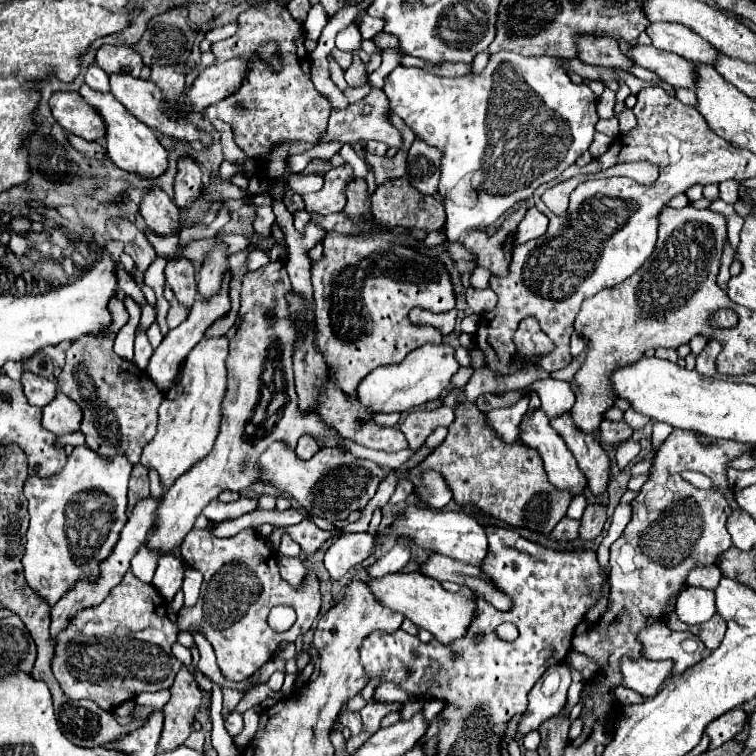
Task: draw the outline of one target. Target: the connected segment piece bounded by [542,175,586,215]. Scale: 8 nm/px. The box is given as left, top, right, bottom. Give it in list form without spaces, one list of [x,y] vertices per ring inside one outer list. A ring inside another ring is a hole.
[[[576,175],[572,179],[566,179],[566,181],[560,181],[556,183],[554,187],[546,189],[546,193],[542,195],[542,201],[546,203],[546,207],[556,213],[556,215],[566,215],[566,209],[568,209],[568,197],[570,193],[586,179],[586,175]]]

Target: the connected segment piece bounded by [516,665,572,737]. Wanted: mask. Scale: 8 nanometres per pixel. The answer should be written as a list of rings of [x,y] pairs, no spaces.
[[[552,665],[545,671],[528,695],[530,705],[518,723],[518,737],[536,731],[542,725],[542,721],[564,709],[570,681],[570,669],[566,665]]]

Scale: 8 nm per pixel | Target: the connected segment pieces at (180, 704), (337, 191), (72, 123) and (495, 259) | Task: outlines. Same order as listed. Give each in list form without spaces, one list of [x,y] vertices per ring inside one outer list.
[[[182,667],[176,675],[170,693],[172,697],[164,707],[164,731],[158,743],[160,751],[172,751],[188,739],[192,731],[190,727],[194,723],[194,713],[202,703],[202,691],[186,667]]]
[[[347,163],[332,168],[324,175],[324,185],[320,191],[304,195],[304,209],[310,215],[330,215],[342,211],[346,205],[346,185],[353,178],[353,170]]]
[[[54,93],[50,99],[54,119],[72,135],[86,141],[102,141],[106,125],[96,109],[82,99],[80,93]]]
[[[522,203],[516,211],[512,211],[502,229],[494,235],[486,235],[484,231],[470,231],[464,237],[464,245],[468,249],[472,249],[478,257],[476,265],[490,269],[492,273],[498,275],[506,275],[508,273],[508,265],[512,259],[512,245],[508,241],[514,241],[514,231],[518,227],[518,223],[522,221],[524,213],[526,213],[526,205]]]

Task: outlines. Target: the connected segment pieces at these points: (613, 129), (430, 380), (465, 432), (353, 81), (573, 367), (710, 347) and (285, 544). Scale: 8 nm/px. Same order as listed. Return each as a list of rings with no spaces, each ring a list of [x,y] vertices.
[[[616,117],[614,119],[600,119],[596,123],[596,131],[604,133],[608,137],[618,137],[620,135],[620,131],[618,131],[618,119]]]
[[[422,345],[408,353],[408,357],[398,365],[378,367],[366,375],[358,387],[358,399],[362,405],[372,407],[374,413],[408,411],[438,399],[444,387],[448,387],[452,375],[458,371],[458,361],[454,359],[454,347],[450,345]]]
[[[460,389],[452,391],[444,399],[444,405],[450,405],[456,413],[454,423],[448,427],[446,441],[434,449],[416,469],[410,471],[410,481],[418,485],[422,469],[436,469],[446,479],[454,493],[454,501],[460,507],[474,505],[482,515],[498,519],[506,525],[550,535],[558,521],[566,515],[572,495],[560,493],[550,485],[542,459],[534,449],[518,443],[502,443],[496,433],[486,427],[486,417],[474,403],[466,401],[456,407],[458,395]]]
[[[354,53],[354,61],[352,65],[346,69],[346,81],[348,81],[348,87],[360,87],[364,85],[368,79],[366,79],[366,63],[360,61],[358,53]]]
[[[588,343],[585,344],[584,351],[574,360],[571,361],[570,365],[565,367],[564,369],[552,372],[550,374],[550,377],[571,382],[574,379],[574,375],[576,371],[580,368],[580,365],[584,362],[584,357],[586,356],[586,353],[588,352]]]
[[[708,341],[704,351],[700,353],[700,357],[696,359],[696,371],[706,375],[706,377],[718,377],[718,379],[726,379],[722,373],[716,371],[716,357],[720,353],[720,343],[718,341]]]
[[[284,533],[282,541],[280,541],[280,553],[288,555],[288,557],[298,557],[300,555],[300,545],[296,541],[292,541],[292,537],[288,533]]]

